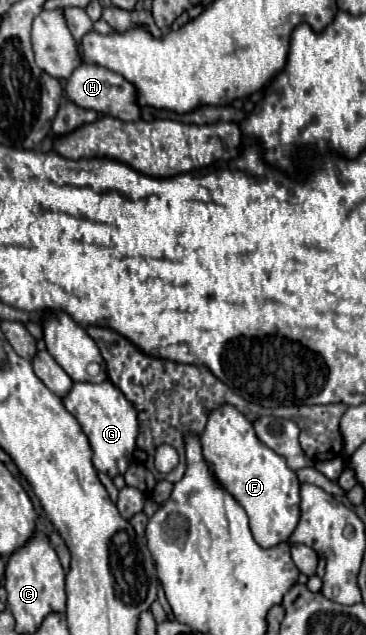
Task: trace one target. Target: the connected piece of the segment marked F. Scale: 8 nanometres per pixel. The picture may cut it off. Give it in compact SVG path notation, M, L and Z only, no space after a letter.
M229 404L213 410L213 414L209 416L201 438L201 448L203 458L209 464L217 482L247 512L255 542L261 548L273 548L279 542L287 542L301 518L299 510L301 484L297 480L297 474L287 466L285 458L267 448L255 436L253 424Z

